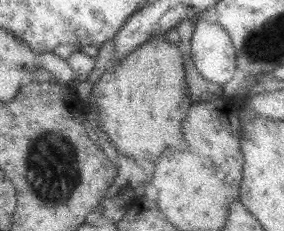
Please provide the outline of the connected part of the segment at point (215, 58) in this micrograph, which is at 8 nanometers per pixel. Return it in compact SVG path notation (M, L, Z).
M195 18L191 39L185 46L194 68L210 83L222 86L238 74L230 37L218 23Z

